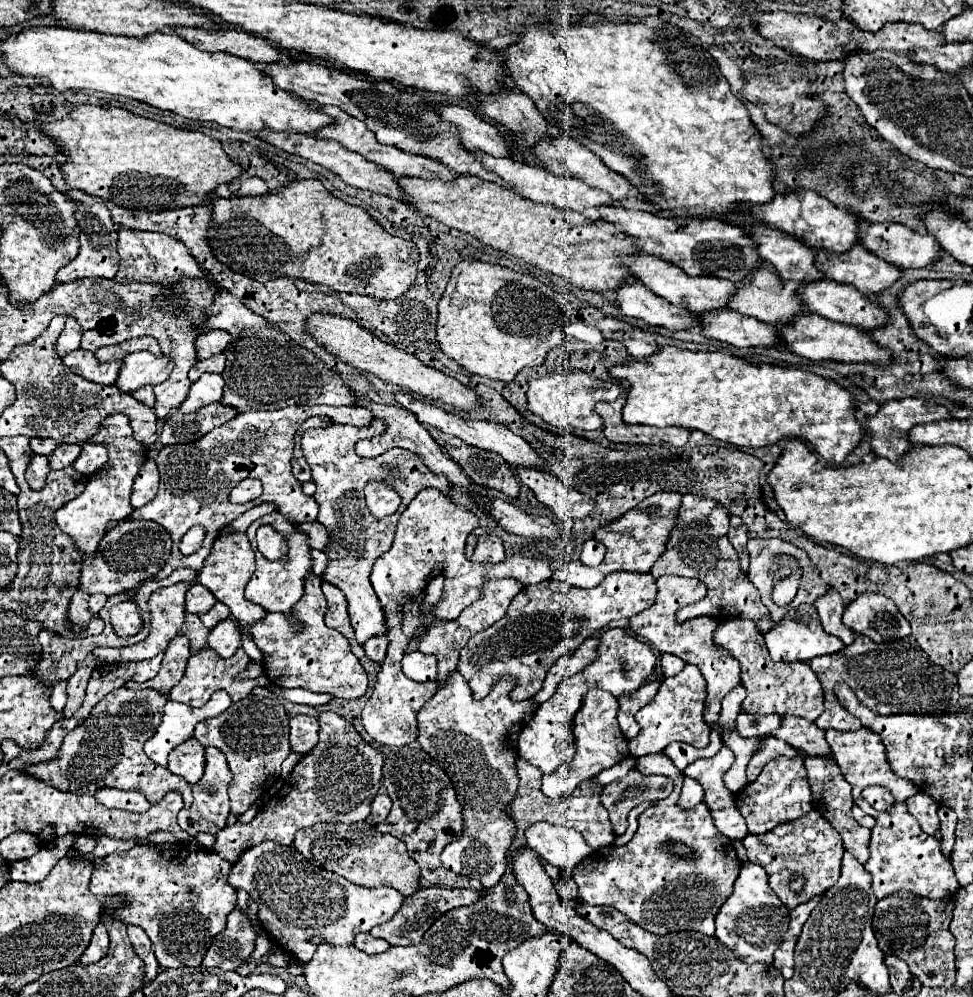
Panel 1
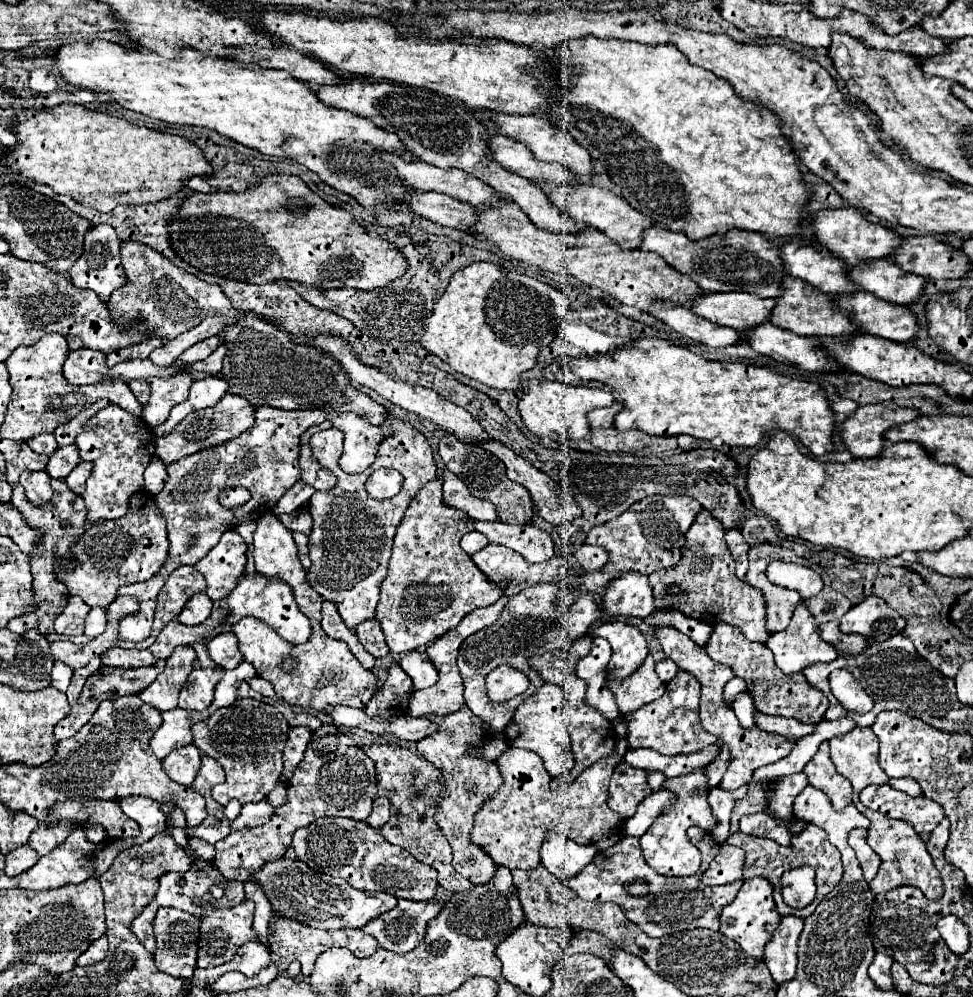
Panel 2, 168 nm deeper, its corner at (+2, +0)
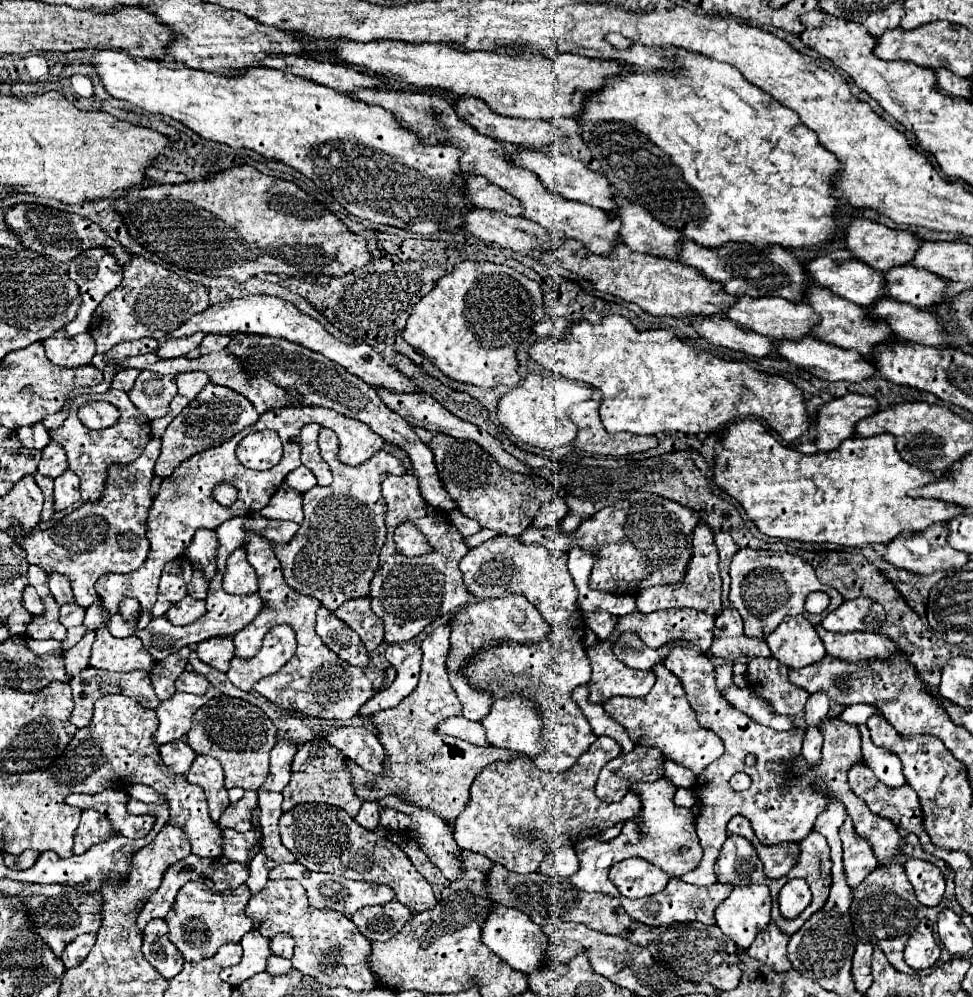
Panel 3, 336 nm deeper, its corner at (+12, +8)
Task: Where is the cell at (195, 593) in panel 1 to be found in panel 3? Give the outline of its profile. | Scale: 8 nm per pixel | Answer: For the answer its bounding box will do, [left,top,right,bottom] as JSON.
[164,597,206,625]

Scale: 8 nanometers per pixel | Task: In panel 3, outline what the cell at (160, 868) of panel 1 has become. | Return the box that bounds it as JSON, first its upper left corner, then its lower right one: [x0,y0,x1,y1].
[142,919,184,979]

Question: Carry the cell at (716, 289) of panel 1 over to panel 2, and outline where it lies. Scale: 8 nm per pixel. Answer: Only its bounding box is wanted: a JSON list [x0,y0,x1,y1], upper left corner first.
[690,291,774,331]

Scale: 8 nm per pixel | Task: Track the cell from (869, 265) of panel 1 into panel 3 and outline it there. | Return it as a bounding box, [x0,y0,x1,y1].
[886,265,948,307]

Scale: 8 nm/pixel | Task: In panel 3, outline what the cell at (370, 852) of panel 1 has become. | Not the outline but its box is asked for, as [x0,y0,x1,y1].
[280,803,436,913]

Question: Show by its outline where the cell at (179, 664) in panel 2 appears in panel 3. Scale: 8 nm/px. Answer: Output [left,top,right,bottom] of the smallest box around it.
[150,647,190,699]

